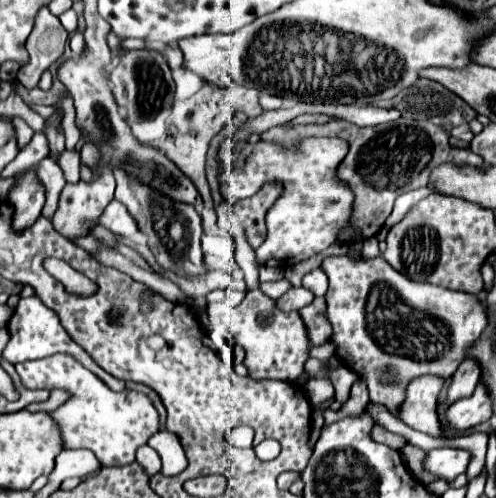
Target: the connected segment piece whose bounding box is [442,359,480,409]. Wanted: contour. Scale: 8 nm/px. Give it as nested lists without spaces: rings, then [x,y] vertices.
[[[464,359],[456,373],[452,375],[452,381],[448,385],[448,395],[446,401],[442,403],[444,409],[448,409],[454,401],[460,401],[464,397],[470,397],[478,385],[480,379],[480,367],[474,359]]]

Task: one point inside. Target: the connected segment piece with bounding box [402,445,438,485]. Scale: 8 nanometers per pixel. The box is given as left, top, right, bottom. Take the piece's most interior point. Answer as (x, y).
(413, 457)

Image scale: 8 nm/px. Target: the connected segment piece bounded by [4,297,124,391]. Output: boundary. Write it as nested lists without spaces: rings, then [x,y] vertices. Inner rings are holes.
[[[30,297],[30,299],[20,299],[10,323],[8,323],[8,331],[10,331],[10,343],[4,351],[4,357],[10,363],[22,363],[22,361],[32,361],[32,359],[44,359],[56,353],[64,353],[70,357],[76,357],[76,361],[80,361],[86,369],[90,369],[92,373],[96,373],[96,377],[100,377],[112,391],[122,391],[124,389],[124,381],[112,377],[110,373],[106,373],[104,369],[100,369],[100,365],[80,347],[72,341],[72,337],[68,335],[68,331],[60,325],[60,319],[56,317],[56,313],[52,309],[48,309],[38,297]]]

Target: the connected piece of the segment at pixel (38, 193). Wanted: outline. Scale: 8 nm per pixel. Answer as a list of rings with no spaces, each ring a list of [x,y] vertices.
[[[34,169],[18,175],[16,187],[8,195],[8,201],[14,205],[12,229],[28,229],[40,217],[40,211],[46,201],[46,189],[40,185]]]

